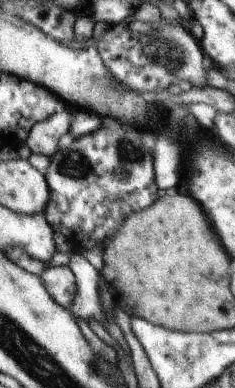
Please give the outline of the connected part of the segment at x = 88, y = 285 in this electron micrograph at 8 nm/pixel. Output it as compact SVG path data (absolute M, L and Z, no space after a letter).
M73 252L70 256L69 266L77 279L73 313L85 321L94 318L102 323L106 313L101 300L101 272L84 255Z

